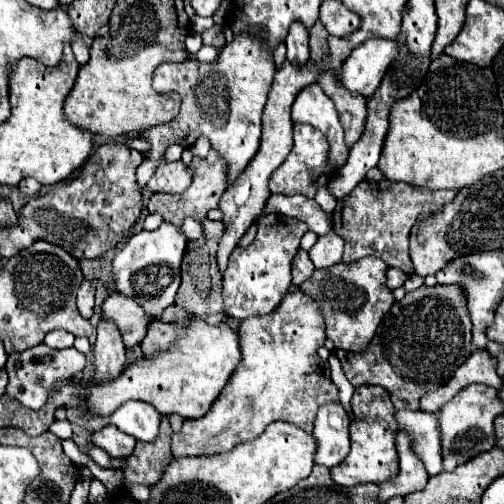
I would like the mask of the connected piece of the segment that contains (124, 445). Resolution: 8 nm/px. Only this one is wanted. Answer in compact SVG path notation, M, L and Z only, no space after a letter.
M108 424L92 434L92 444L106 450L114 458L126 458L132 454L136 438L130 438L128 434L122 434L116 426Z

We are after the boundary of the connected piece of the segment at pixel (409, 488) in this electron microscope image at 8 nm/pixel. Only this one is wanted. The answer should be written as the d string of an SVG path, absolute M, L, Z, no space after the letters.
M400 430L396 436L396 446L398 446L398 456L400 456L400 472L394 480L384 482L380 486L380 500L386 502L392 496L408 496L416 490L422 490L428 482L428 472L416 452L412 450L412 442L408 432Z

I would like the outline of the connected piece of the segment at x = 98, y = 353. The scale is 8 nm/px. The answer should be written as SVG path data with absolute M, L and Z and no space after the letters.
M100 318L98 322L98 338L94 342L94 380L112 380L122 374L126 368L126 352L122 344L122 336L114 322Z

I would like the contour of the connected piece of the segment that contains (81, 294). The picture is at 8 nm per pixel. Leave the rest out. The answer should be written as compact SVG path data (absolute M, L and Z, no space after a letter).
M84 280L78 290L78 310L84 318L94 314L94 284L90 280Z

